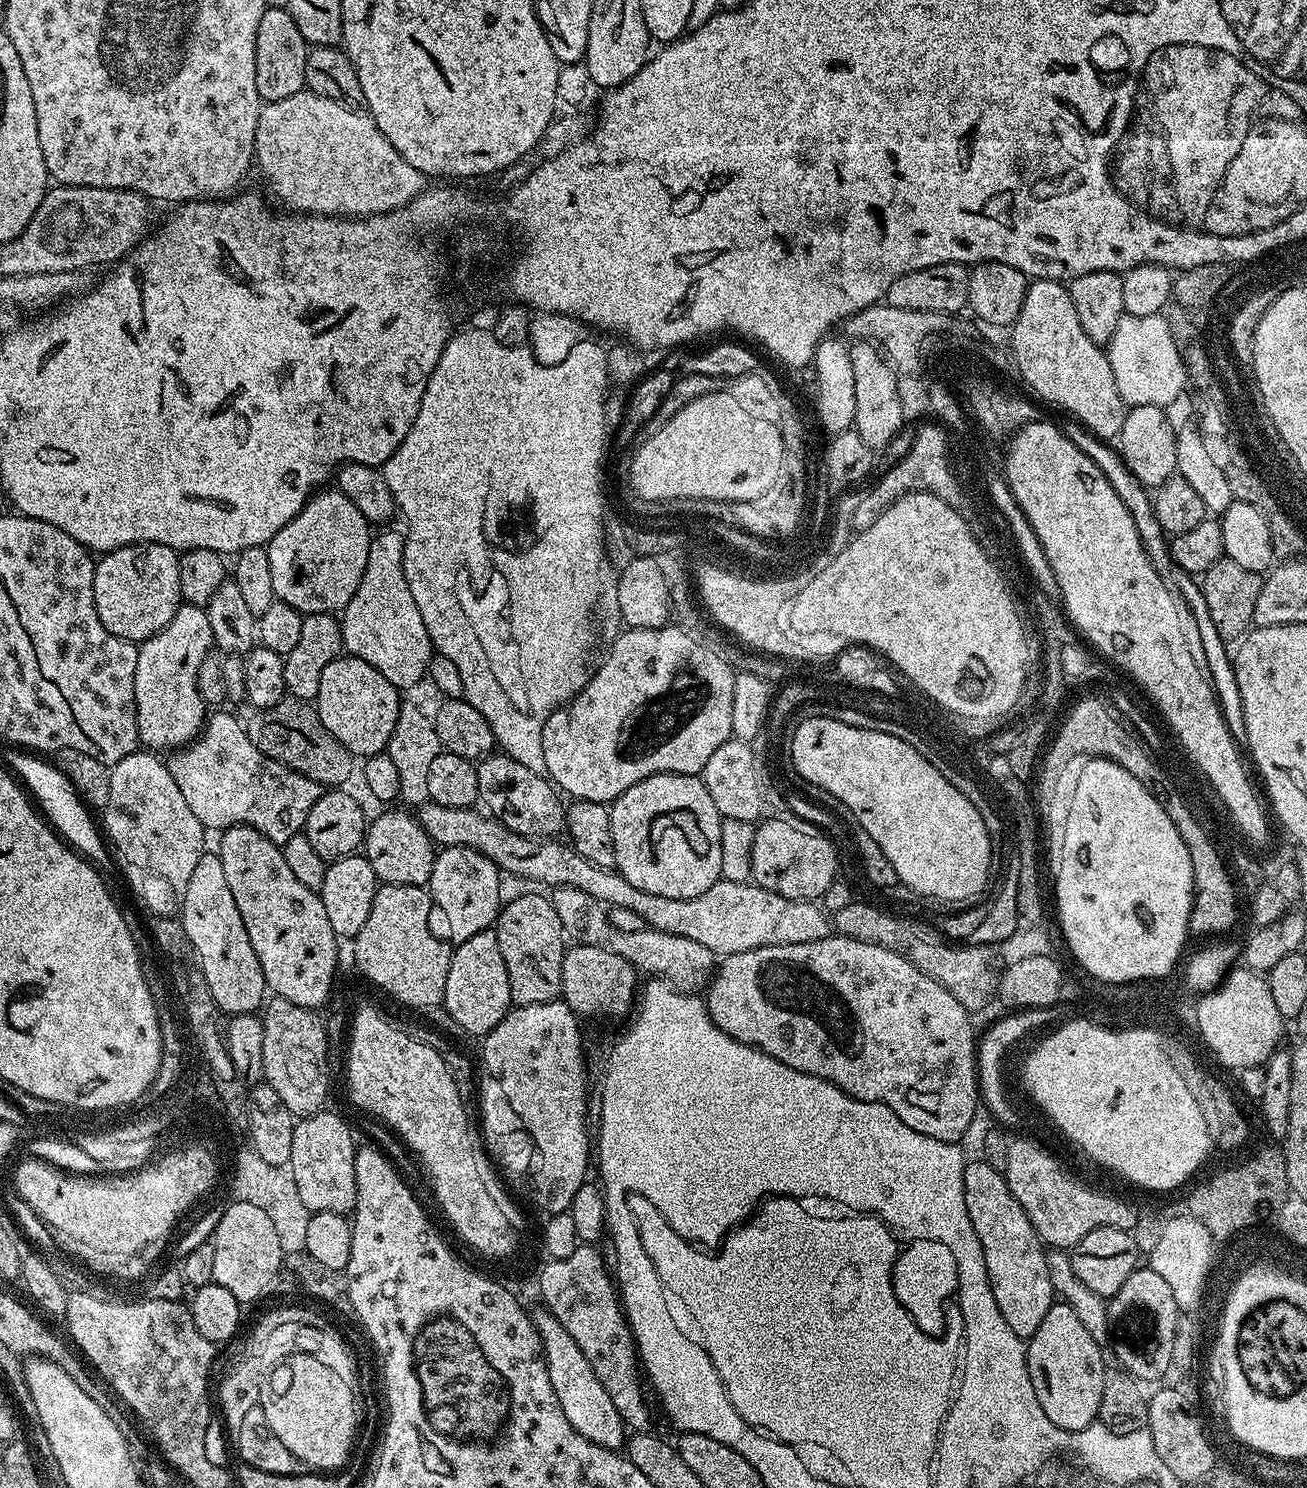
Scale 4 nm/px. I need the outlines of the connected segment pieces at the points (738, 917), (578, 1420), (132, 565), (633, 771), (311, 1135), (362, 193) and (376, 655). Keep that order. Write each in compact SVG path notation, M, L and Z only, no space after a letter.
M427 802L419 805L418 819L433 845L473 848L490 858L505 873L513 872L524 880L537 880L540 884L576 887L605 906L634 910L634 914L642 914L648 928L690 938L706 946L716 958L758 950L762 946L818 942L833 935L834 924L829 913L811 900L782 898L782 894L774 894L757 884L730 882L723 878L710 886L706 894L698 894L698 898L662 898L662 894L646 894L646 890L630 886L630 882L626 882L615 867L594 865L580 856L574 847L567 843L559 844L559 839L520 836L491 815L476 811L475 807L455 808Z
M537 1306L535 1309L533 1307L530 1315L534 1322L534 1330L538 1330L538 1338L544 1344L544 1361L546 1362L546 1370L550 1374L550 1386L554 1386L554 1394L558 1394L558 1406L562 1406L562 1414L566 1414L570 1426L574 1426L574 1430L578 1430L578 1434L582 1434L582 1438L586 1438L598 1446L613 1450L623 1449L626 1444L624 1419L618 1414L614 1402L610 1402L602 1382L598 1382L598 1377L594 1375L594 1369L591 1368L590 1362L586 1362L586 1354L582 1354L578 1342L574 1342L574 1338L570 1338L566 1326L562 1326L562 1322L558 1322L558 1318L554 1318L554 1314L549 1312L547 1308Z
M127 544L96 560L94 606L102 626L123 640L143 642L158 634L174 618L182 603L178 586L180 556L165 544Z
M679 626L621 631L594 678L573 700L550 714L542 730L547 779L561 793L569 792L573 801L588 800L608 806L630 786L651 776L664 772L677 772L680 776L703 773L710 754L722 742L733 739L735 681L724 664L706 651L704 642L689 639Z
M328 1111L315 1112L313 1116L305 1116L293 1123L288 1164L292 1167L296 1191L311 1213L348 1216L356 1206L354 1158L358 1144L352 1141L347 1122L338 1113Z
M310 91L290 94L278 102L267 102L258 114L256 131L255 167L260 168L268 188L285 204L292 214L315 214L317 216L380 216L404 208L425 191L426 178L378 130L367 111L347 108L345 104L322 98L322 94Z
M394 530L373 537L362 581L340 618L345 651L369 662L398 690L425 679L434 655L422 614L406 583L404 537L401 531Z

